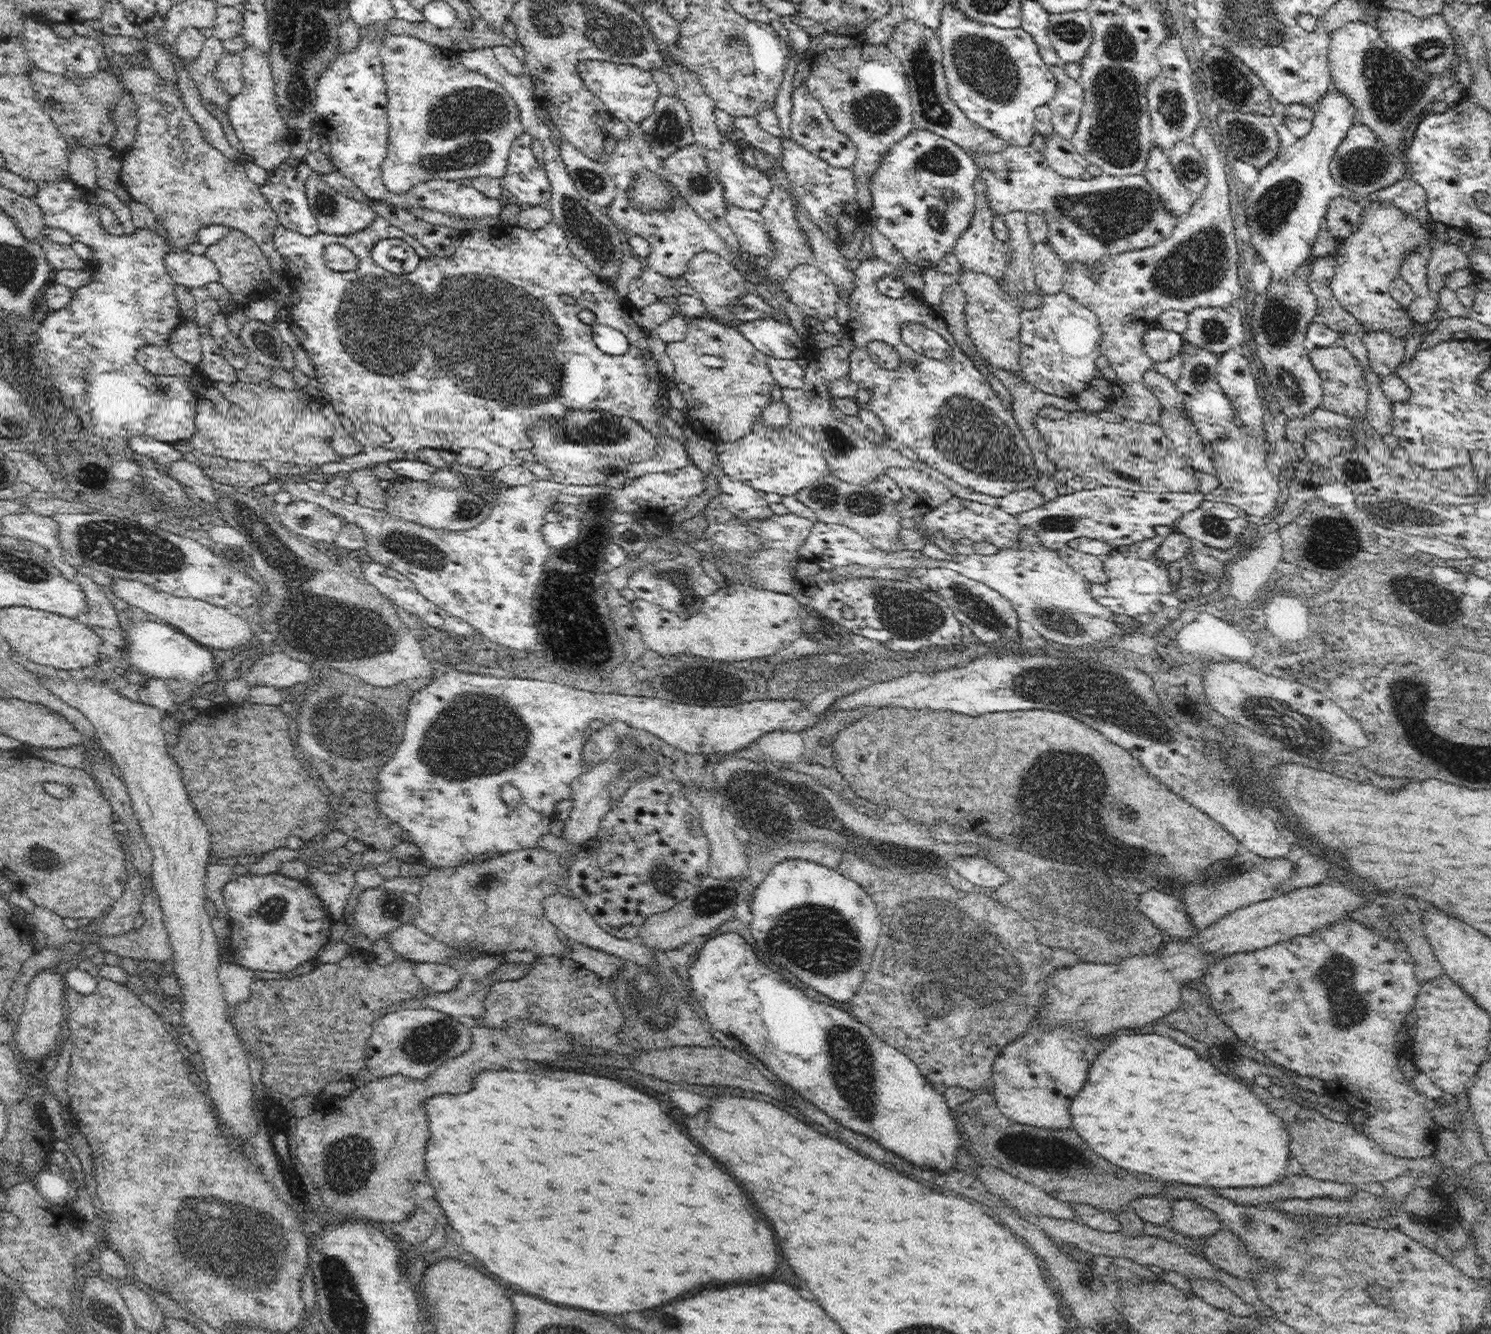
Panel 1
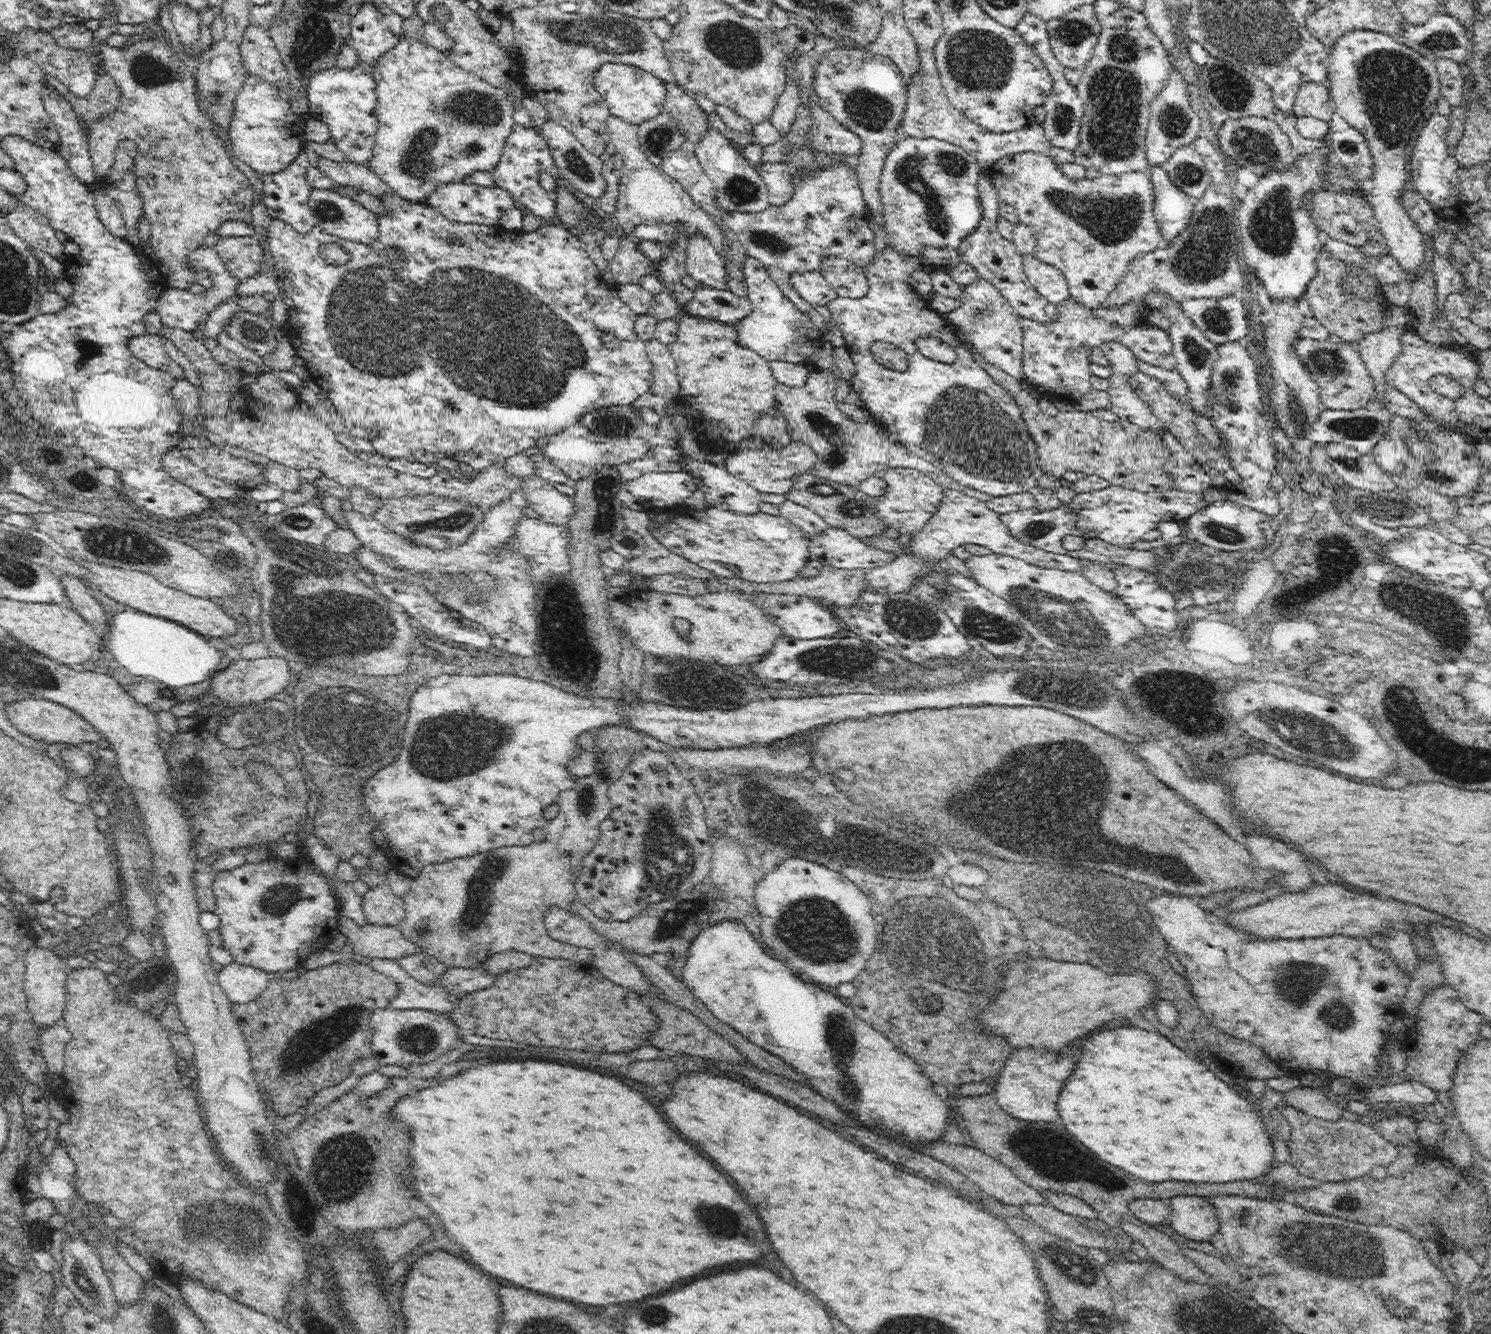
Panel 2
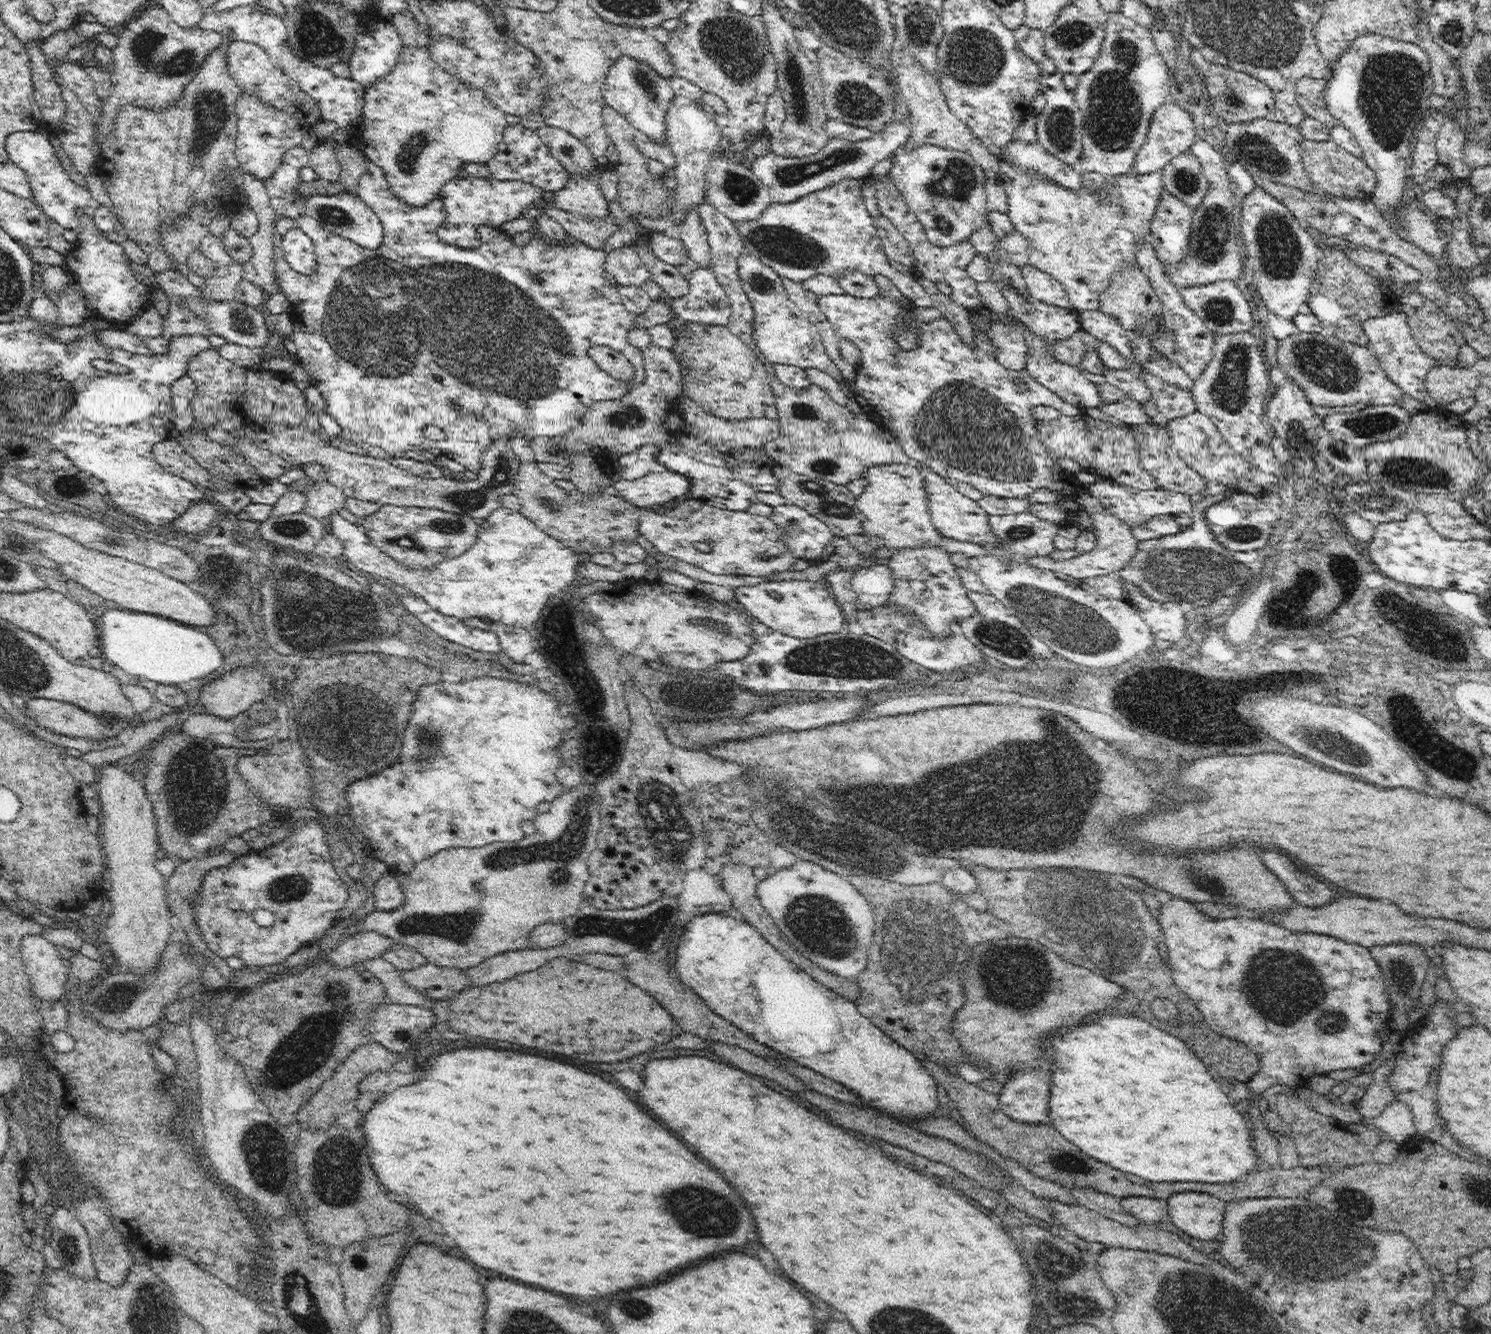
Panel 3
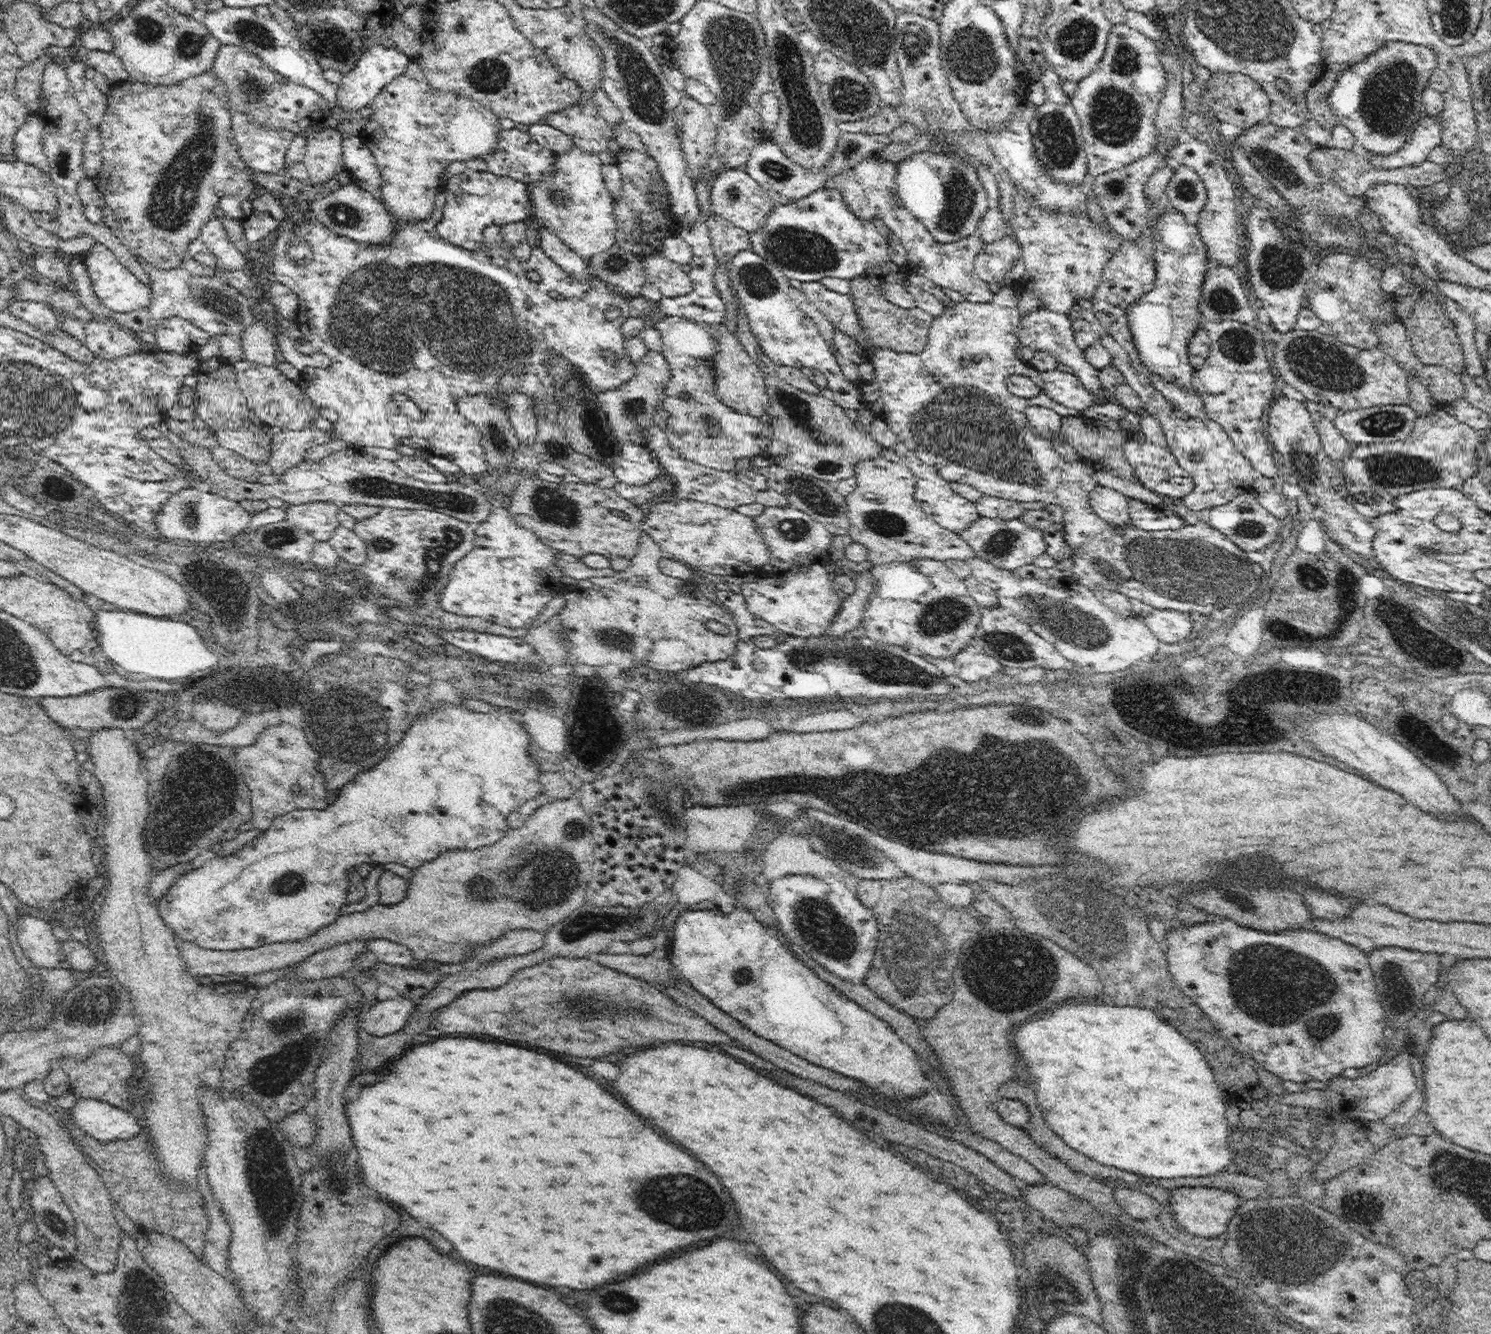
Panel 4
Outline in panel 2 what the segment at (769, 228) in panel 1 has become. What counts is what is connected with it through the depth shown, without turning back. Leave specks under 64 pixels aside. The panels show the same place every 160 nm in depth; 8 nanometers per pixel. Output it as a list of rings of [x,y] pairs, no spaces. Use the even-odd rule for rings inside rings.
[[[781,162],[759,166],[759,173],[767,187],[769,207],[782,207],[790,201],[792,197],[790,170]]]

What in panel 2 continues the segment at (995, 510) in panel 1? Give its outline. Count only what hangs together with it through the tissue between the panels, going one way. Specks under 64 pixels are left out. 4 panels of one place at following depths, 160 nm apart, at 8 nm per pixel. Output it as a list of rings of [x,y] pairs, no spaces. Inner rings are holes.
[[[950,487],[945,490],[945,499],[940,508],[913,535],[909,550],[924,558],[935,558],[943,563],[946,556],[956,546],[979,544],[991,548],[992,553],[1010,555],[1044,568],[1078,571],[1078,559],[1056,554],[1024,542],[1014,536],[1010,527],[1003,523],[1002,514],[992,510],[987,502],[968,497]]]

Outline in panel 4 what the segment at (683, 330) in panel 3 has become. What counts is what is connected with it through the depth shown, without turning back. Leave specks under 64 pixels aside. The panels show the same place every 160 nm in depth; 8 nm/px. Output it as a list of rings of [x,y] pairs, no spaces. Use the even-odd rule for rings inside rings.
[[[725,324],[710,325],[710,327],[714,329],[714,338],[718,341],[714,354],[708,356],[714,375],[714,397],[737,414],[765,417],[771,406],[765,374],[746,352],[738,337]]]

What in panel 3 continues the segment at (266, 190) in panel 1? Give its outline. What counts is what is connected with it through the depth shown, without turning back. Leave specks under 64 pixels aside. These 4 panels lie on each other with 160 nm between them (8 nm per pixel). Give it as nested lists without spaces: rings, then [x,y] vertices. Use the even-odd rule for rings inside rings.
[[[301,146],[292,148],[286,154],[284,164],[270,178],[265,179],[269,200],[276,214],[296,223],[307,214],[307,202],[304,202],[307,196],[300,191],[300,186],[304,184],[300,171],[309,165],[309,158],[310,153]],[[299,226],[292,227],[283,238],[286,261],[293,270],[313,274],[317,268],[317,255],[311,238]]]

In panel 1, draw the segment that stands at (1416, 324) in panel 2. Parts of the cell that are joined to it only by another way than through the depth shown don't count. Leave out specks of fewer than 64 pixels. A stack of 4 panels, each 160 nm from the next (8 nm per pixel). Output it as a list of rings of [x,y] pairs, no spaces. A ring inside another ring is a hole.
[[[1452,243],[1434,244],[1427,261],[1427,279],[1431,293],[1437,296],[1446,279],[1456,273],[1463,273],[1469,266],[1464,250],[1458,250]]]

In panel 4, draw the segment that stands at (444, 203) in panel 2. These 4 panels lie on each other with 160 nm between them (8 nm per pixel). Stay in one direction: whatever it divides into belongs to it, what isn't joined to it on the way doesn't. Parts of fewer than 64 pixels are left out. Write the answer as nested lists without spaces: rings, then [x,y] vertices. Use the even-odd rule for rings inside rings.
[[[466,168],[463,172],[448,176],[443,188],[445,205],[442,218],[436,224],[436,232],[454,246],[466,250],[478,250],[482,246],[483,232],[487,226],[520,222],[533,215],[531,186],[510,177],[499,177],[490,171],[473,171]]]

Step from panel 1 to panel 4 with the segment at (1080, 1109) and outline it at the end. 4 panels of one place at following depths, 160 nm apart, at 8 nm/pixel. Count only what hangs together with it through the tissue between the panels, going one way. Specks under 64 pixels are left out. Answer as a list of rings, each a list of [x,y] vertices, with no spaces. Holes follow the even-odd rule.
[[[1096,1004],[1060,1006],[1042,1020],[1026,1022],[1018,1030],[1016,1042],[1032,1068],[1032,1076],[1038,1078],[1038,1100],[1046,1122],[1078,1152],[1100,1164],[1158,1180],[1214,1176],[1232,1164],[1236,1152],[1228,1140],[1232,1126],[1226,1118],[1226,1100],[1206,1066],[1206,1058],[1150,1010]]]

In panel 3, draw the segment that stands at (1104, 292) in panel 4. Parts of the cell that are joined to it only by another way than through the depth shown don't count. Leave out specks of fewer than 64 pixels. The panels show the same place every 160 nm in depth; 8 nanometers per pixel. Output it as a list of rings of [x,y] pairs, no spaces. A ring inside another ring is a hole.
[[[1139,266],[1113,279],[1110,288],[1101,296],[1101,310],[1120,318],[1119,323],[1126,329],[1128,343],[1139,360],[1145,363],[1152,354],[1155,334],[1162,332],[1166,326],[1166,314]]]

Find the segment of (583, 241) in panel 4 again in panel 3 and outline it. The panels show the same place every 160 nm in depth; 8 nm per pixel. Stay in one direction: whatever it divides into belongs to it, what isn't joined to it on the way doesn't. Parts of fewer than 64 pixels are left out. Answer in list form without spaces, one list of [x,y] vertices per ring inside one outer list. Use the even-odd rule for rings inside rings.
[[[599,173],[593,176],[594,182],[587,182],[583,178],[571,176],[570,182],[564,190],[554,192],[555,206],[586,216],[604,216],[611,210],[611,206],[604,201],[598,189],[598,176]]]

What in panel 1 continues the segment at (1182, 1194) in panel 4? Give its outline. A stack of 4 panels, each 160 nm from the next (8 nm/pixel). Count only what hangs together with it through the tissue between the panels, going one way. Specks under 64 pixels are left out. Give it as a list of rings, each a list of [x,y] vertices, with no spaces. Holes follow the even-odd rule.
[[[1178,1199],[1171,1206],[1174,1230],[1184,1231],[1191,1235],[1215,1235],[1222,1228],[1222,1220],[1213,1210],[1206,1208],[1202,1203],[1190,1199]]]

